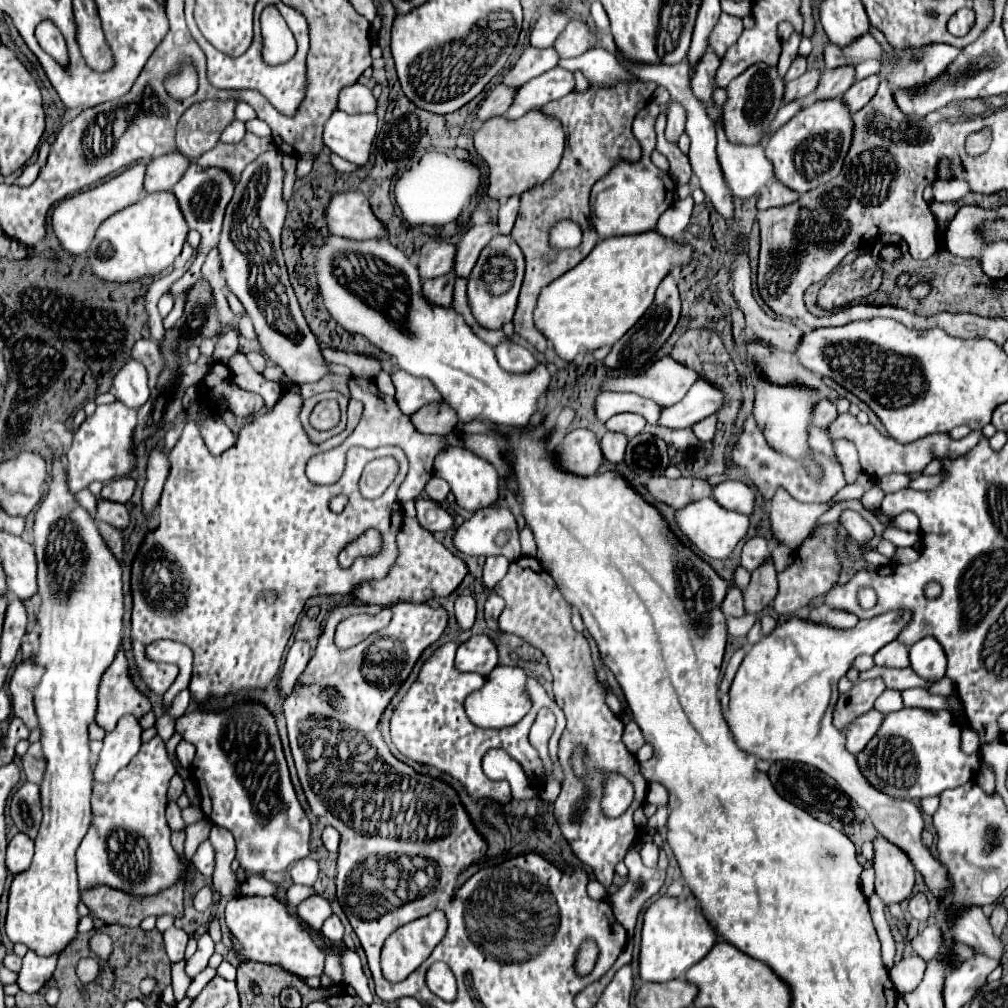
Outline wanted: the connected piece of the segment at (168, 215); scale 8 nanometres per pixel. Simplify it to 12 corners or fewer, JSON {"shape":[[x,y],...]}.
{"shape":[[174,192],[110,216],[88,250],[96,276],[166,270],[188,226]]}

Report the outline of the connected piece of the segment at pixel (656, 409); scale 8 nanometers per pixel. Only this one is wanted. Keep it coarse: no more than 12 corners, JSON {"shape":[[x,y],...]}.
{"shape":[[602,392],[596,416],[606,422],[620,412],[634,412],[658,422],[662,406],[630,392]]}

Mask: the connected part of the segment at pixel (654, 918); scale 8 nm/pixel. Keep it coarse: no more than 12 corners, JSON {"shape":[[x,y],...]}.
{"shape":[[698,900],[644,912],[640,976],[684,978],[716,944]]}

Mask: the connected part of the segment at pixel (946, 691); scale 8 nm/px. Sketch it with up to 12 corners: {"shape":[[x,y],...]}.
{"shape":[[944,676],[930,692],[950,696],[956,692],[954,682]]}

